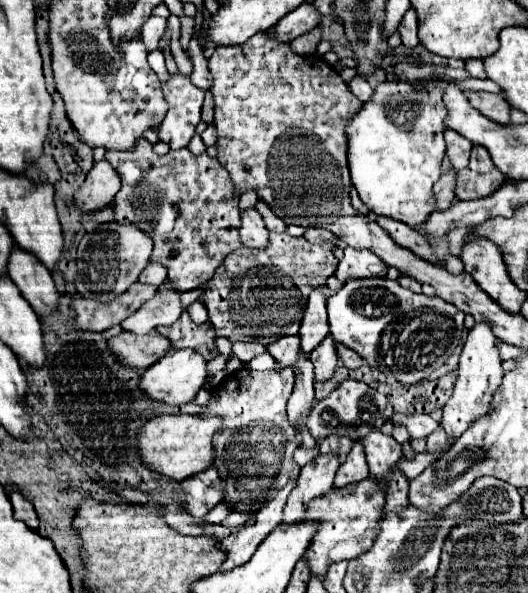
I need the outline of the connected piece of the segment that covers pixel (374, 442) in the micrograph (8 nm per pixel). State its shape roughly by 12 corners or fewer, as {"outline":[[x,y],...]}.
{"outline":[[380,430],[360,442],[370,476],[388,492],[384,510],[408,506],[402,446]]}

